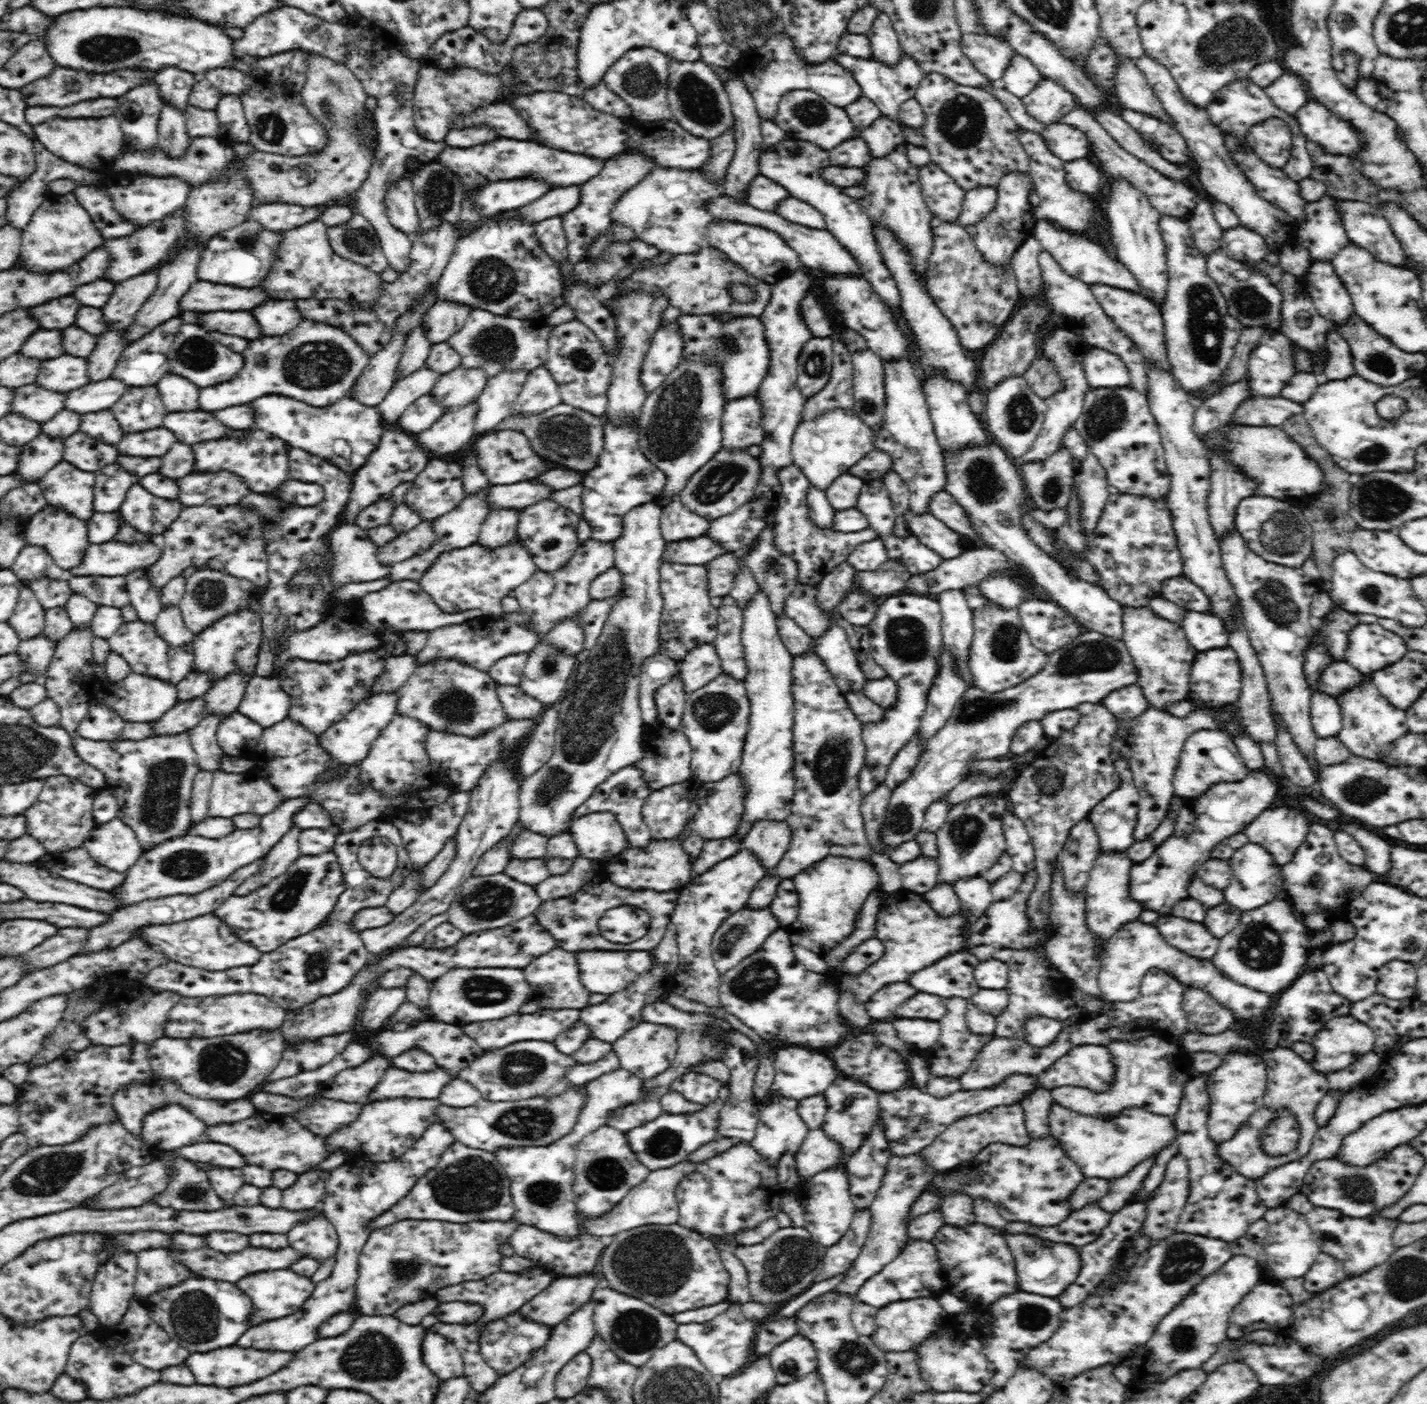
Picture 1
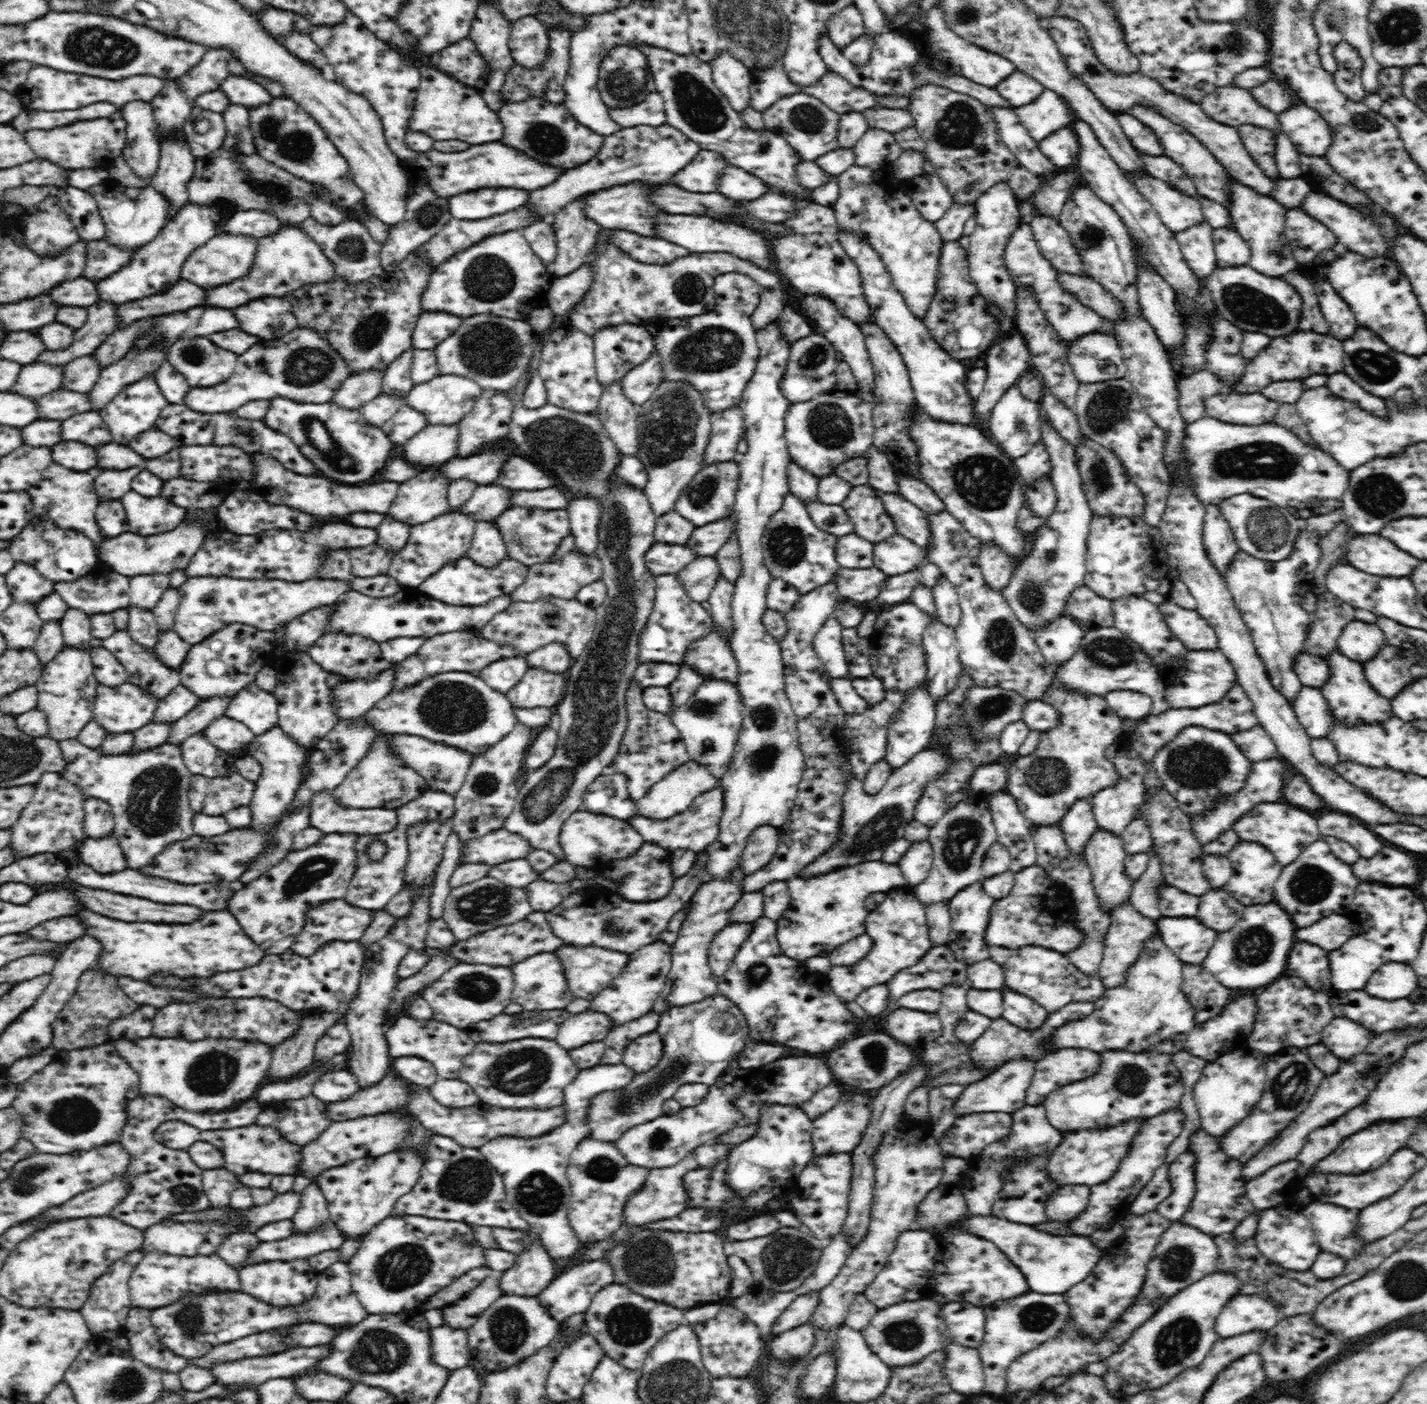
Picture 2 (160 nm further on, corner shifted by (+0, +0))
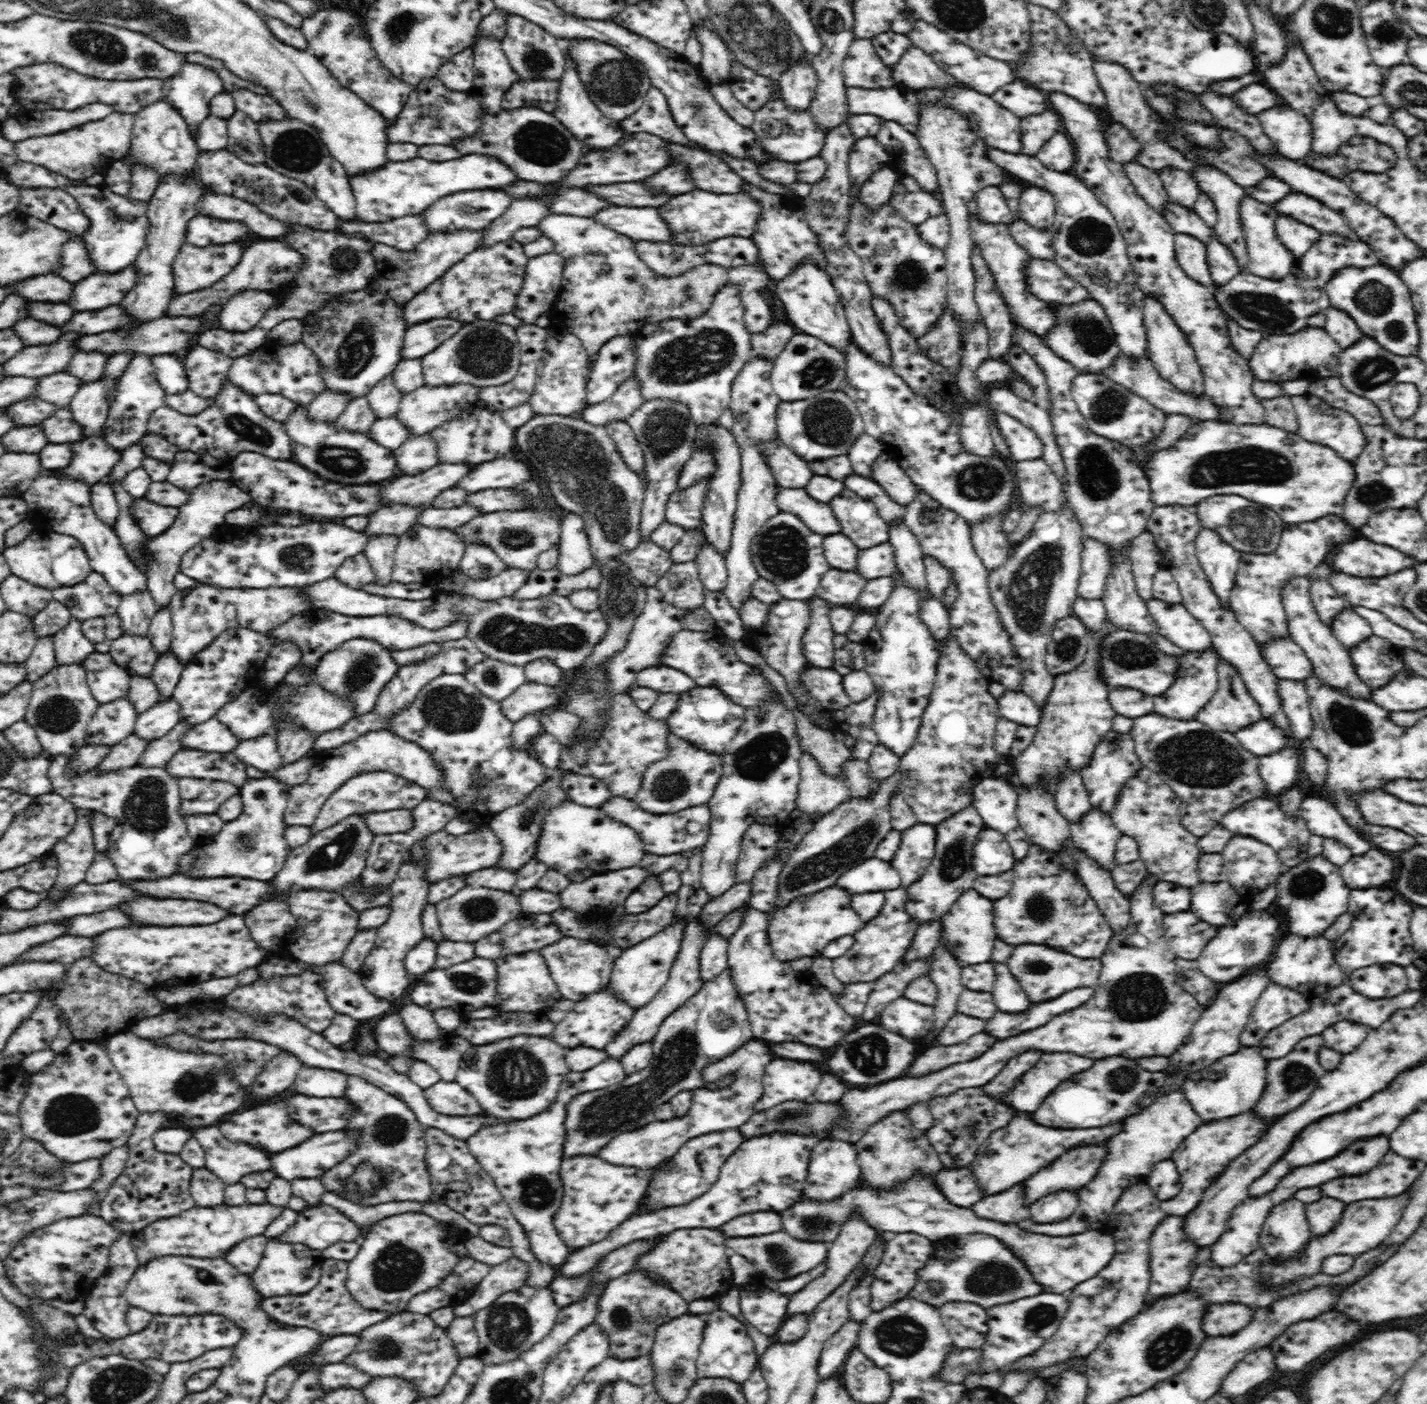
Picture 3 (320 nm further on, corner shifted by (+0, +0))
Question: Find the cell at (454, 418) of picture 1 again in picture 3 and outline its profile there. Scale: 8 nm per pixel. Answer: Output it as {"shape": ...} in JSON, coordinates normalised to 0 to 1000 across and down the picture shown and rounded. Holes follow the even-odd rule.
{"shape":[[[288,309],[278,320],[277,323],[279,335],[283,338],[290,339],[306,332],[306,318],[302,309]]]}

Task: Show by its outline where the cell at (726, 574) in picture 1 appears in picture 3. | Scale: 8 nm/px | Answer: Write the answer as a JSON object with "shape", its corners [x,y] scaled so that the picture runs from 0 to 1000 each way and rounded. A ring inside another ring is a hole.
{"shape":[[[487,400],[472,402],[458,416],[465,423],[465,427],[477,433],[492,432],[495,419],[488,405]]]}

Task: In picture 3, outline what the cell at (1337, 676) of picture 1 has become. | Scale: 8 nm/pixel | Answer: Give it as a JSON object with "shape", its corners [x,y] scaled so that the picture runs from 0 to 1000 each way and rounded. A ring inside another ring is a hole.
{"shape":[[[893,454],[883,459],[882,464],[896,484],[913,485],[921,479],[919,470],[905,454]]]}

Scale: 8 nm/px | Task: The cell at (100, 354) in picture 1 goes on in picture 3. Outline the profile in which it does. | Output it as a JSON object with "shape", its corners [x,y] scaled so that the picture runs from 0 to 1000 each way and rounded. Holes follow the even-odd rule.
{"shape":[[[43,264],[39,266],[36,266],[27,270],[25,273],[25,283],[41,291],[46,291],[53,279],[57,276],[57,272],[47,264]]]}

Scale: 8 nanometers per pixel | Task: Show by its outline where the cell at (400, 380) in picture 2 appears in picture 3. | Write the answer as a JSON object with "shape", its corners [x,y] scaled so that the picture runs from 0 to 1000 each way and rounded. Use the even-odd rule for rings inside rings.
{"shape":[[[273,266],[263,274],[263,276],[256,282],[256,284],[263,293],[263,298],[266,298],[278,295],[282,282],[278,277],[278,274],[276,274]]]}

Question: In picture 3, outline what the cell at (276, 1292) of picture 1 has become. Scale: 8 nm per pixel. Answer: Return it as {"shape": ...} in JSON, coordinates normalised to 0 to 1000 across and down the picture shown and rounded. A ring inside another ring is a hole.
{"shape":[[[195,881],[187,883],[185,896],[177,909],[176,915],[179,916],[184,925],[212,922],[224,915],[227,902],[226,891],[219,890],[216,887],[197,885]]]}

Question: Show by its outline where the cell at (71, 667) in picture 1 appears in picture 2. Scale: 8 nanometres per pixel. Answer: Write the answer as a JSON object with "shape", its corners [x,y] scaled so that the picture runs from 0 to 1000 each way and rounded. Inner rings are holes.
{"shape":[[[46,461],[34,473],[30,474],[28,483],[25,485],[26,505],[33,511],[34,524],[42,529],[46,527],[53,527],[59,517],[65,512],[66,499],[60,499],[60,483],[66,482],[66,475],[64,465],[55,462]]]}

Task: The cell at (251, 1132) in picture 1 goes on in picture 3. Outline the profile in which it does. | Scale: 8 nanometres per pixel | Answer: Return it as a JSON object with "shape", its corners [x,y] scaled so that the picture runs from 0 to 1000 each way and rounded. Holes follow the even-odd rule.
{"shape":[[[152,801],[138,803],[135,810],[144,821],[144,831],[156,842],[165,843],[171,836],[188,833],[188,821],[174,815],[164,815],[156,811]]]}

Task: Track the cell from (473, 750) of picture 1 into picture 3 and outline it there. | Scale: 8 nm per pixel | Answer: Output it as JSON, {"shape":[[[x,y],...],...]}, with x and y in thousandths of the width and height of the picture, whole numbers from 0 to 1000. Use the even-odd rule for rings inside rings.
{"shape":[[[271,520],[254,523],[249,527],[238,533],[220,534],[219,541],[220,546],[214,549],[216,556],[203,561],[201,575],[199,578],[200,588],[219,588],[221,580],[235,563],[245,554],[255,550],[271,549],[291,557],[298,562],[308,562],[312,559],[311,551],[303,542],[301,536],[299,536],[293,530],[285,528]]]}

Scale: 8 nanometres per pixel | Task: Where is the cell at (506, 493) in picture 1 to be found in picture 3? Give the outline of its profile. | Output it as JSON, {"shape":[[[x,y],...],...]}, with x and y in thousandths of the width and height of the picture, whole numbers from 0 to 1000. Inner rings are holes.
{"shape":[[[326,358],[318,362],[304,362],[301,360],[294,364],[291,373],[300,376],[319,377],[336,366],[337,365],[330,359]]]}

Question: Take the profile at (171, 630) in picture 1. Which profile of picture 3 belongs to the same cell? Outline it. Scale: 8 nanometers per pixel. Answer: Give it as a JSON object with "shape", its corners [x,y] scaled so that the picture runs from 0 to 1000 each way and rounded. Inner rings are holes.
{"shape":[[[118,462],[118,464],[111,467],[104,482],[111,489],[111,495],[113,496],[111,500],[116,500],[119,496],[121,496],[123,487],[126,484],[128,476],[128,474],[122,467],[119,462]]]}

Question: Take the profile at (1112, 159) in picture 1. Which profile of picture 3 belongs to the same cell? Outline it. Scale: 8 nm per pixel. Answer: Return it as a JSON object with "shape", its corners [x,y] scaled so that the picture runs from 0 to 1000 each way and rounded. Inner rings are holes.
{"shape":[[[819,143],[816,150],[816,155],[823,166],[834,167],[840,170],[841,172],[847,174],[851,167],[848,162],[836,149],[827,147],[823,144]]]}

